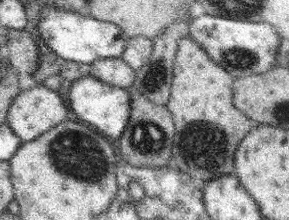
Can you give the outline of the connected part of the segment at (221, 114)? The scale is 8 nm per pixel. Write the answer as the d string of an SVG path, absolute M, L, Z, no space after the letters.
M189 33L188 36L180 39L174 60L174 78L172 79L170 98L165 104L172 114L175 127L171 149L171 154L173 154L171 165L175 164L174 167L196 179L200 184L205 180L219 178L222 174L234 172L233 154L237 150L237 144L245 138L245 134L251 128L257 126L257 122L247 118L246 114L243 114L233 104L233 82L235 82L235 77L215 64L200 47L200 44L190 38Z

